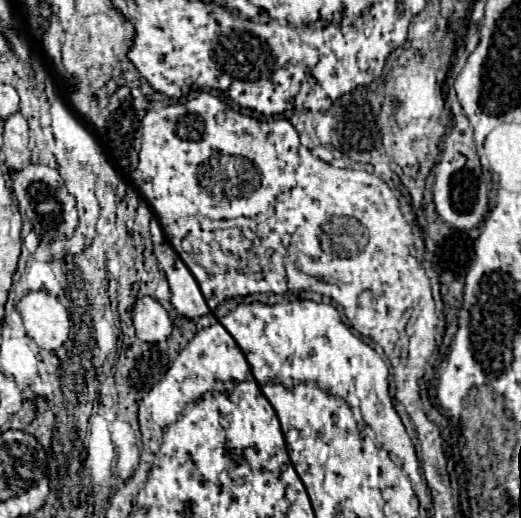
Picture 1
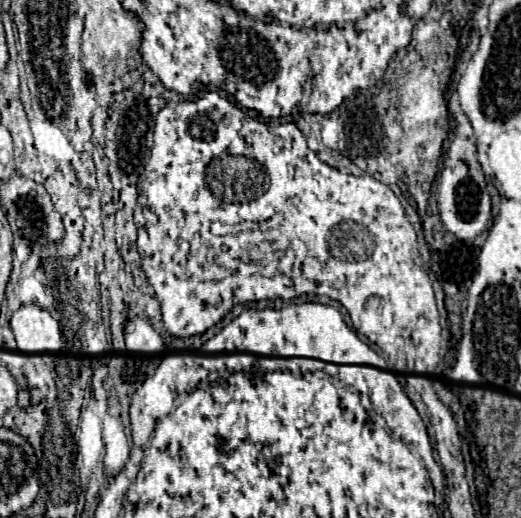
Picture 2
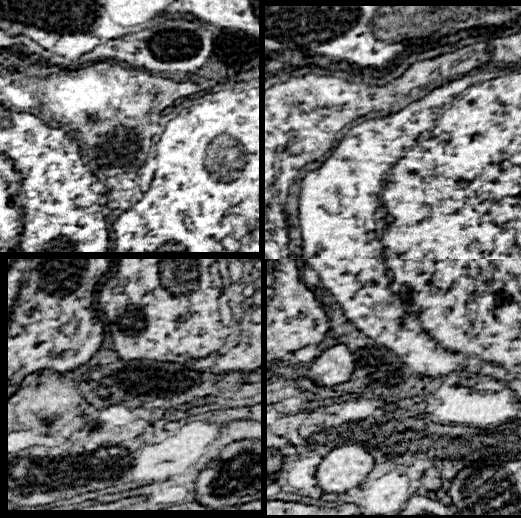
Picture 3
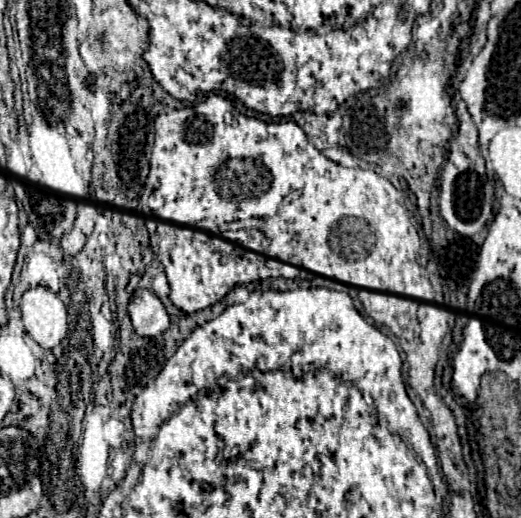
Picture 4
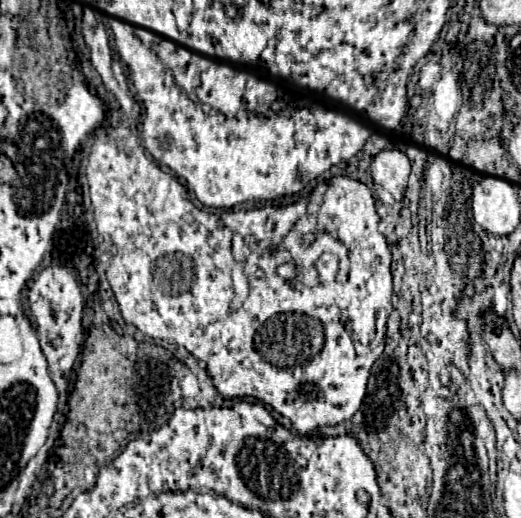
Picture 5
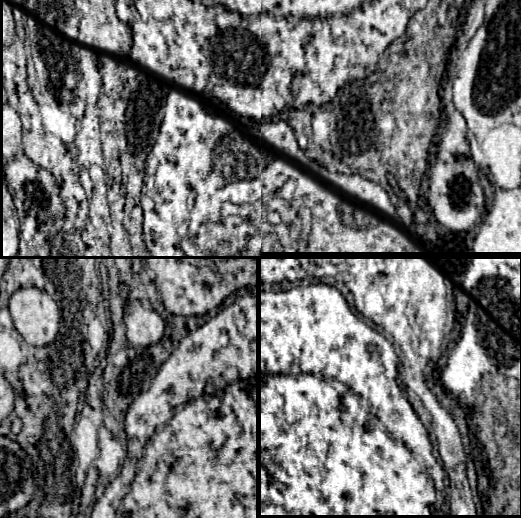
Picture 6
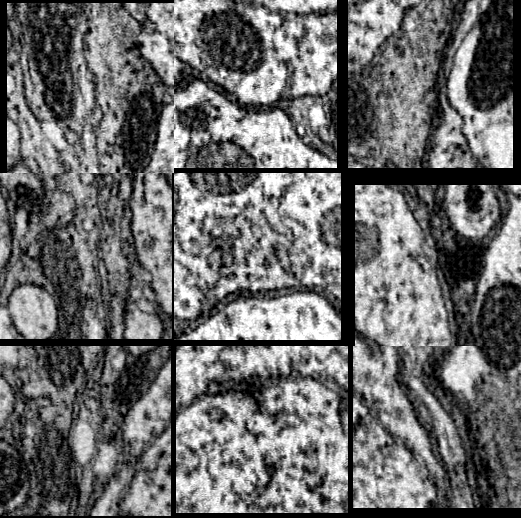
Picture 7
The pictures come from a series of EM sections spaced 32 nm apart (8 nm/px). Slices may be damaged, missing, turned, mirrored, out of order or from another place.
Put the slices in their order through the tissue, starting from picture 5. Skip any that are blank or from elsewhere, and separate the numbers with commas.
5, 7, 6, 2, 1, 4, 3

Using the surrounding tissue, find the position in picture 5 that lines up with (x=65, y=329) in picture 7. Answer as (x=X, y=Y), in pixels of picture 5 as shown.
(x=463, y=186)

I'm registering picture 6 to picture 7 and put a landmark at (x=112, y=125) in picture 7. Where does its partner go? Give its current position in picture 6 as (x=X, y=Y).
(x=114, y=108)

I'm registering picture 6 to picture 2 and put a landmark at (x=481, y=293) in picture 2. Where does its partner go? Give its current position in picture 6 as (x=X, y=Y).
(x=476, y=284)

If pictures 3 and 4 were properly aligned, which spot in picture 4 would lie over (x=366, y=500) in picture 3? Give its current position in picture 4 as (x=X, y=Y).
(x=12, y=338)

